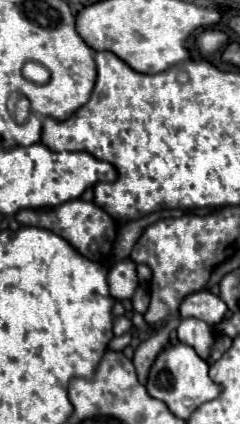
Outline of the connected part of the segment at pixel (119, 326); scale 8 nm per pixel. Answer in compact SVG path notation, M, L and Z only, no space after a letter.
M125 316L115 317L113 320L112 331L115 336L121 336L132 328L132 322Z

